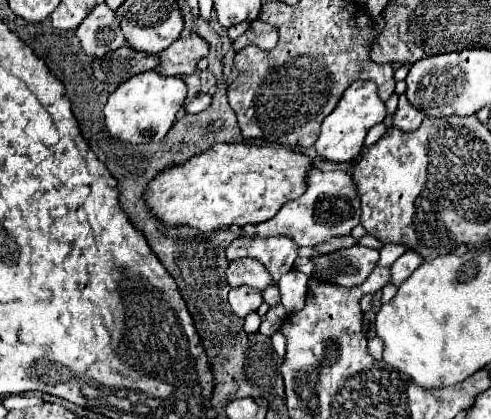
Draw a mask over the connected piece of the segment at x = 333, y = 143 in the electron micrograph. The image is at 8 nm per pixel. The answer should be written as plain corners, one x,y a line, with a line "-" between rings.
356,80
342,94
342,98
340,98
338,106
332,110
332,114
328,114
324,118
324,122
320,126
320,136
314,144
316,154
328,162
352,162
362,150
362,142
364,142
368,128
372,128
374,124
380,124
384,118
386,118
386,108
384,108
384,102
378,98
376,84

